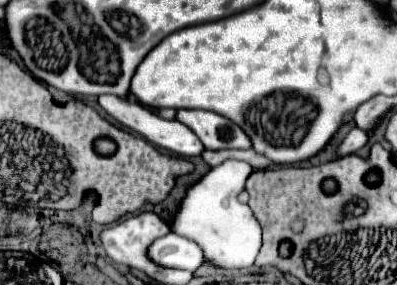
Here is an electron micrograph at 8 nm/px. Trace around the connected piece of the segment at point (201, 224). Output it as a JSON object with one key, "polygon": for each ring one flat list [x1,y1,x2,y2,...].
{"polygon":[[232,159,220,163,188,189,172,223,174,233,200,243,200,247,204,247,206,261,224,269,252,267,262,245,260,223,256,221,252,209,236,199,236,195,244,191,244,183,250,173,252,167,246,161]]}

